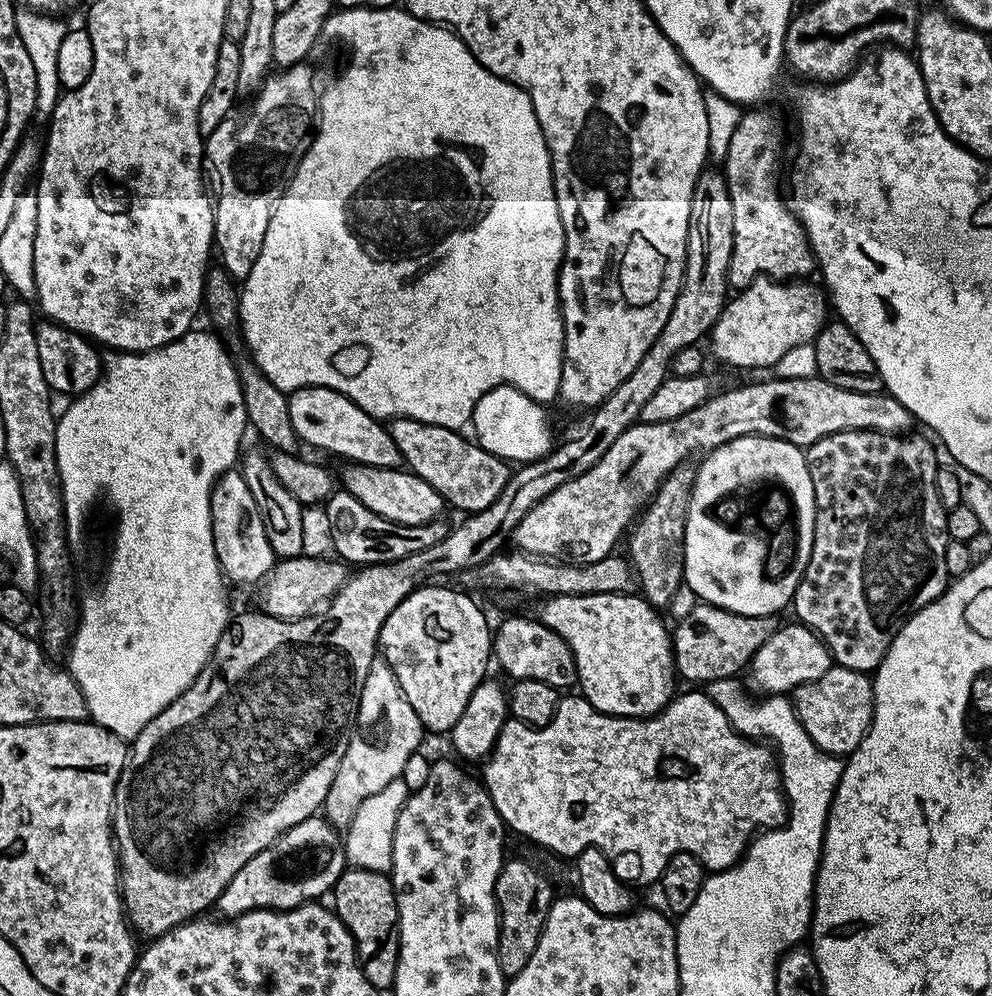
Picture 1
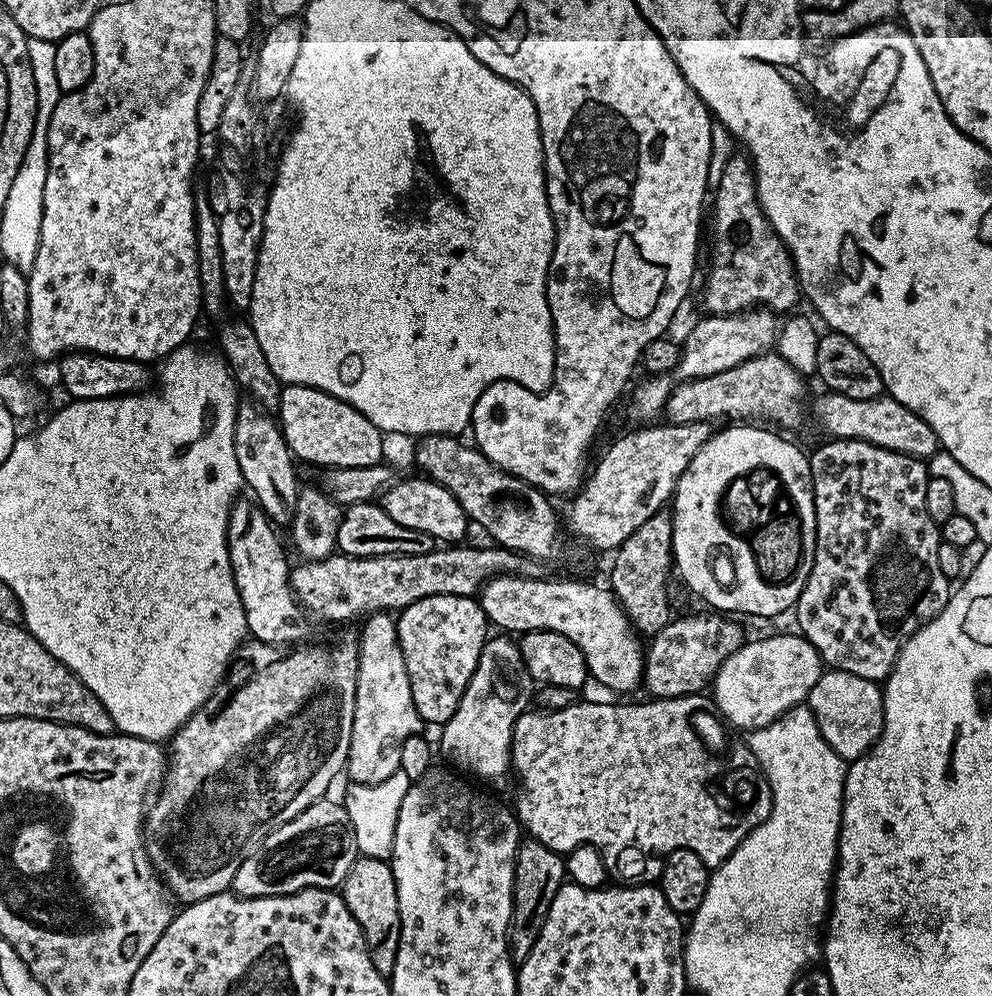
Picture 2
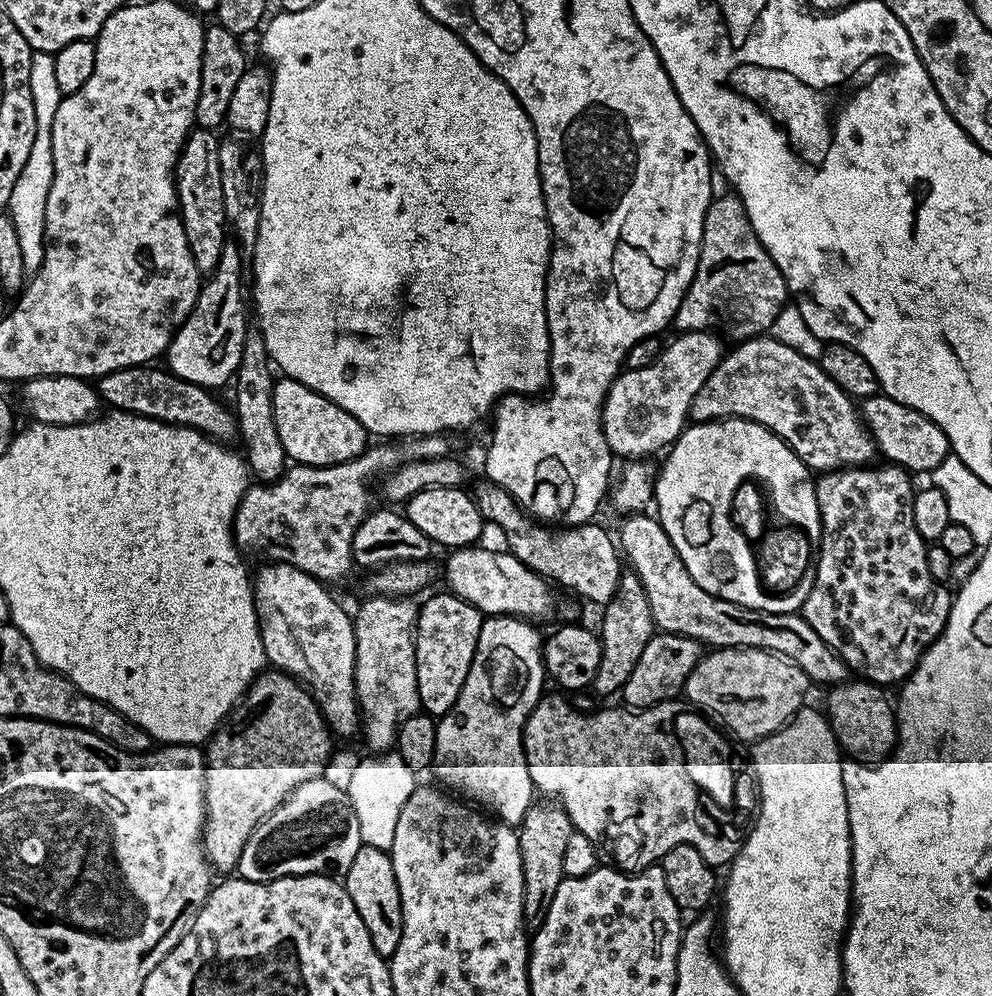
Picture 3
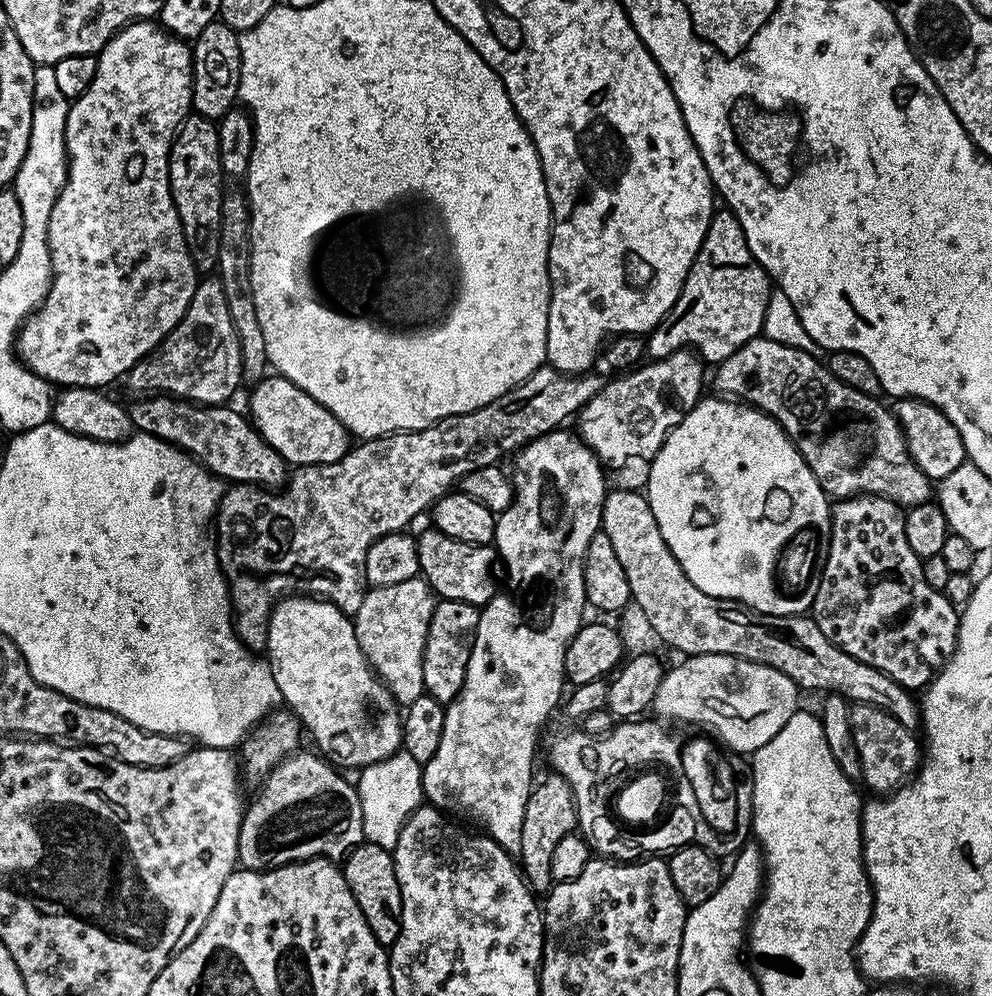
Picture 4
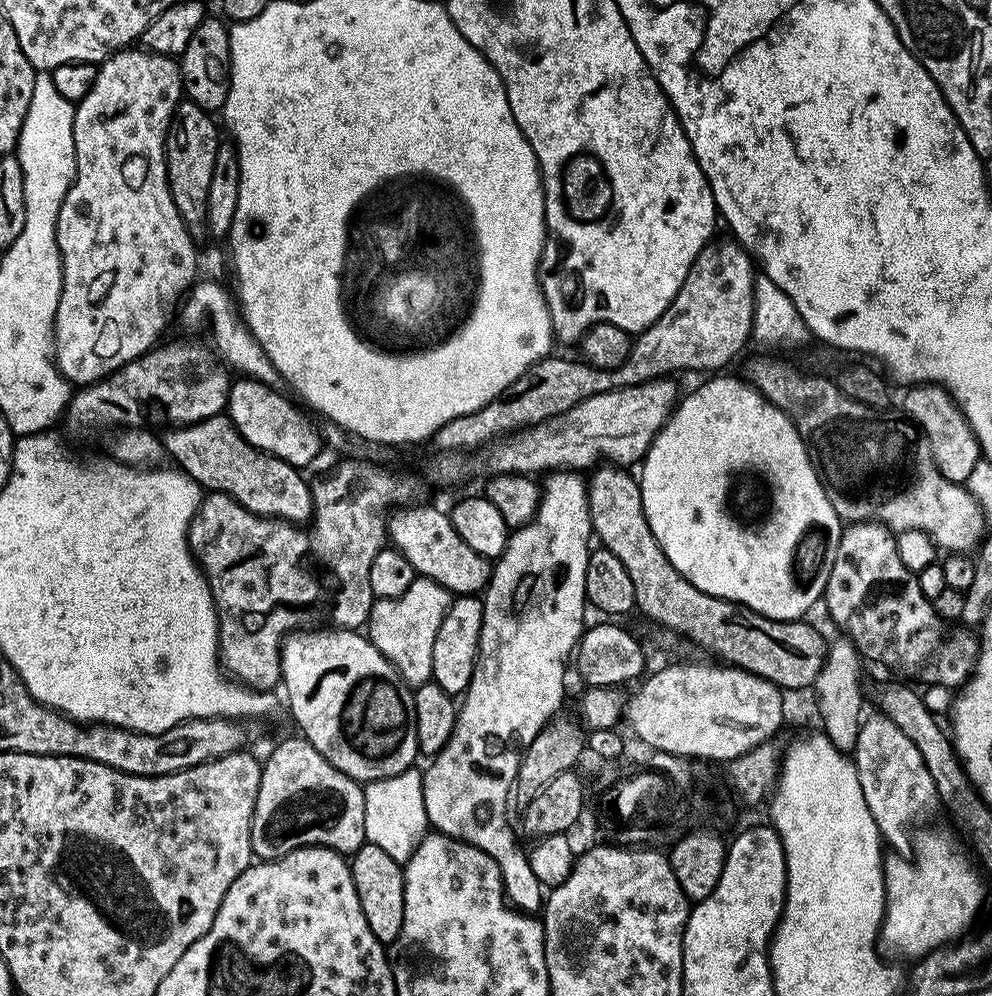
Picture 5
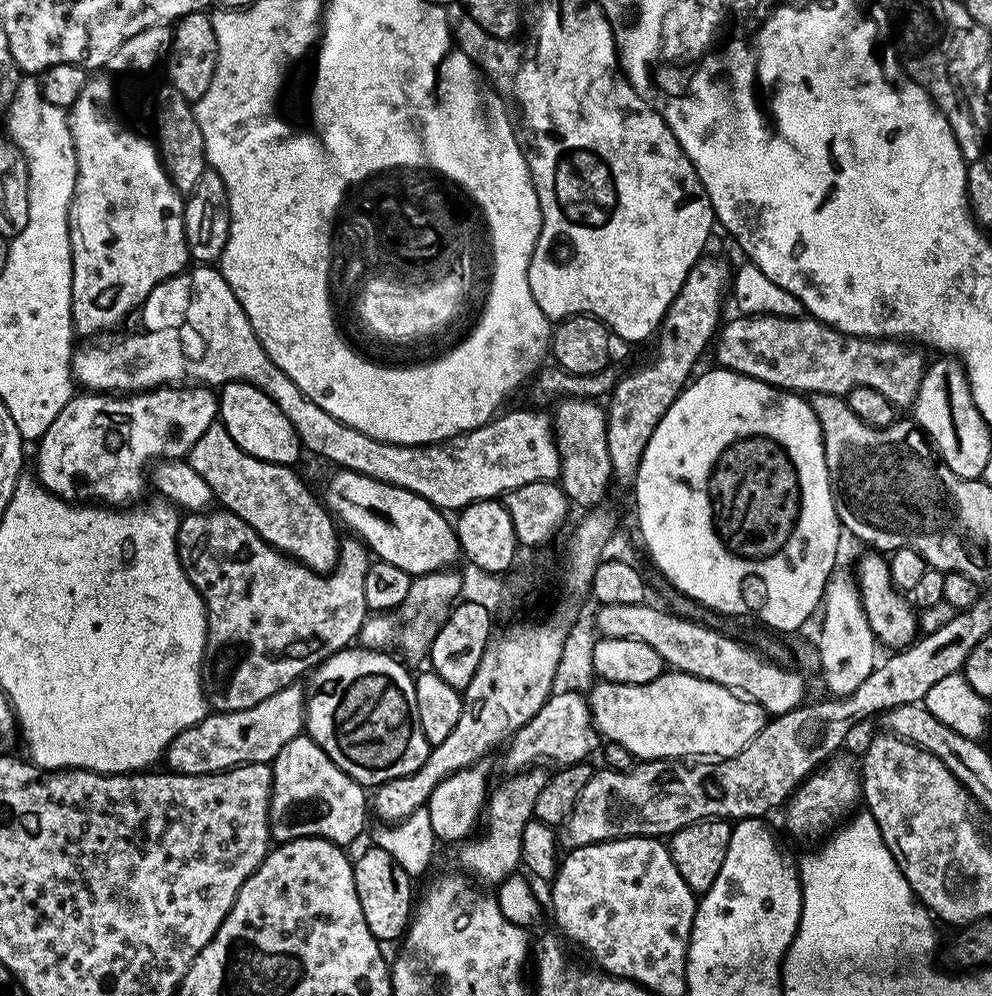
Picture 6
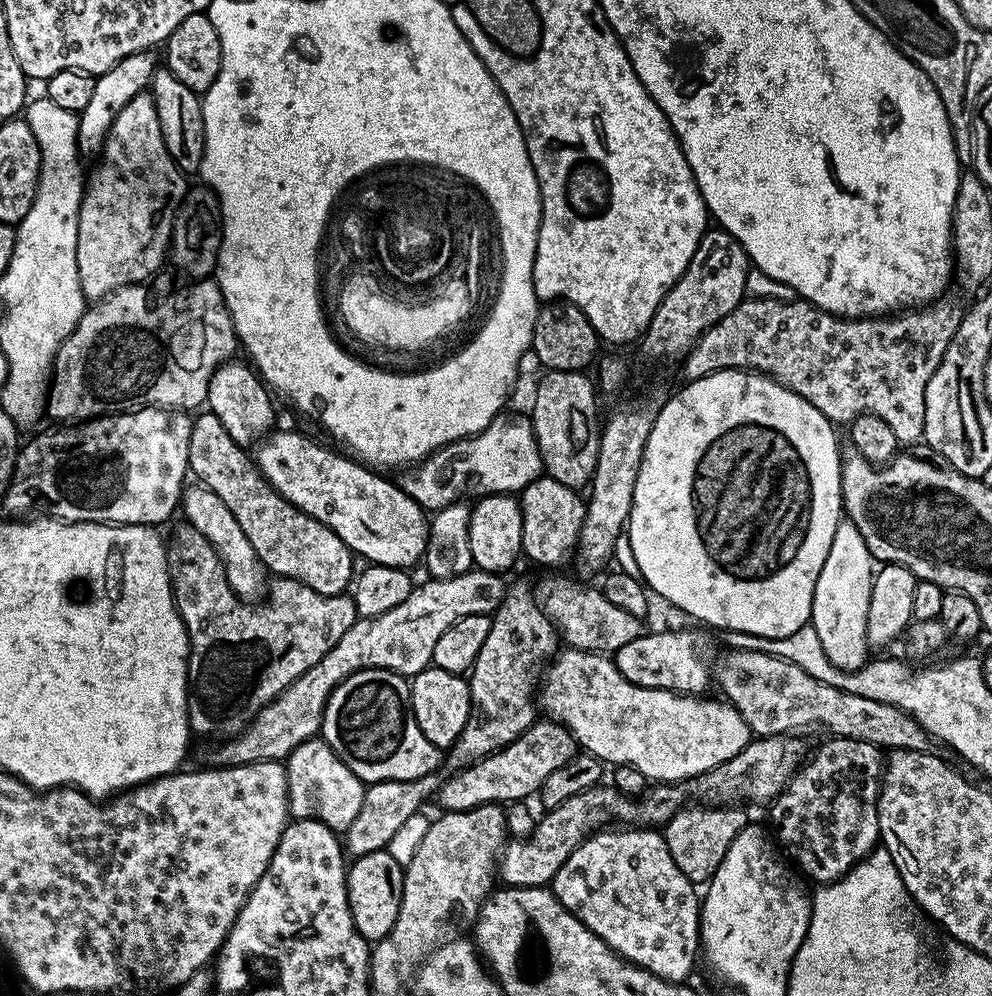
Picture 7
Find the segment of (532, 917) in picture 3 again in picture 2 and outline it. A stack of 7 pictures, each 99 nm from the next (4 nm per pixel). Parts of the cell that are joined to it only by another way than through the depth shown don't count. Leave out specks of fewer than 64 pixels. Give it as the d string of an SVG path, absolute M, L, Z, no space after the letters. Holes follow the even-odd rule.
M531 838L521 839L520 849L516 851L512 921L508 927L508 953L513 961L525 960L530 950L534 950L534 942L538 942L538 934L542 934L542 922L546 922L546 914L550 914L550 902L554 902L554 894L558 894L560 885L565 883L565 861L565 857L550 850L550 846Z

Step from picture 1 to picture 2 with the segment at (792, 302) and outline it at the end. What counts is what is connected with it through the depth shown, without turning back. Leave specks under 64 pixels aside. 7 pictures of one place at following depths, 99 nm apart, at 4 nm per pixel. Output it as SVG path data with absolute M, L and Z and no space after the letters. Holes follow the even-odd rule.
M763 306L736 312L732 316L709 315L704 319L708 320L698 321L689 330L688 337L682 340L680 359L674 369L677 381L706 378L730 370L730 366L738 366L738 362L746 362L752 356L761 356L775 345L778 335L777 313Z

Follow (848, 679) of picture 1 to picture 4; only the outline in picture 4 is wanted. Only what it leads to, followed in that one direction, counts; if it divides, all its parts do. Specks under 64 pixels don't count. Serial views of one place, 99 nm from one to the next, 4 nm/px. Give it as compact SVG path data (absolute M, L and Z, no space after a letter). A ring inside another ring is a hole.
M852 704L850 730L854 734L854 746L858 746L858 758L862 762L862 784L872 794L891 794L917 771L922 760L922 748L912 735L913 729L902 726L898 718L869 704Z

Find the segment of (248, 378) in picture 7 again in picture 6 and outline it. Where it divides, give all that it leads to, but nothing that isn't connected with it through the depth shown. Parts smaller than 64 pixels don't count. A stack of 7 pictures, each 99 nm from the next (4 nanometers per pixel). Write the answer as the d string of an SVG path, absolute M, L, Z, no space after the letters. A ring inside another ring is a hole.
M242 382L223 385L218 392L218 420L224 425L226 434L254 458L292 466L302 456L302 445L294 426L290 426L290 418L286 418L286 414L282 414L282 410L254 386Z

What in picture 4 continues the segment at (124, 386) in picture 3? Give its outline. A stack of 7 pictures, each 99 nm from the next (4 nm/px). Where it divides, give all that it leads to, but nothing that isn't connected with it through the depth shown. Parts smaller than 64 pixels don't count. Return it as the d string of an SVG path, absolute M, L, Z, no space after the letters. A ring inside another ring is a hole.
M152 394L147 398L133 400L136 400L130 404L133 429L170 441L176 448L199 460L221 480L232 484L255 484L269 490L279 489L287 481L290 475L289 465L261 438L259 432L253 428L251 419L243 411L235 412L232 406L222 404L193 404L191 400L182 400L167 394Z

